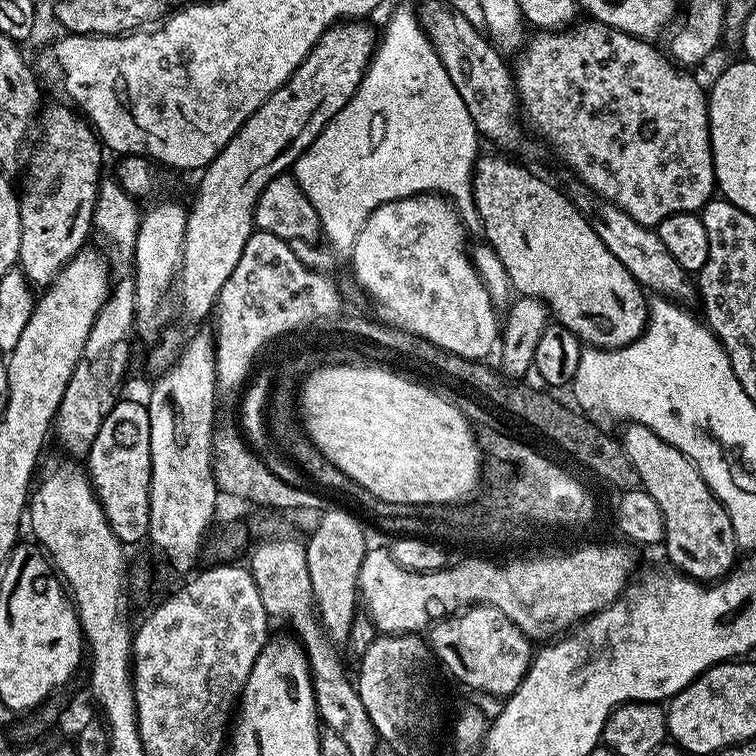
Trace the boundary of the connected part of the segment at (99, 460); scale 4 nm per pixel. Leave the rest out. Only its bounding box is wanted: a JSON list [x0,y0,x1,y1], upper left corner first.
[86,399,150,546]

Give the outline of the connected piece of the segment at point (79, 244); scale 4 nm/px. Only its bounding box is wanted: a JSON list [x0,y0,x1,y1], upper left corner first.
[18,106,102,290]

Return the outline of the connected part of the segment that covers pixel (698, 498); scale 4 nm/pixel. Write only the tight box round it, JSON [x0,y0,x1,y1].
[622,423,738,582]

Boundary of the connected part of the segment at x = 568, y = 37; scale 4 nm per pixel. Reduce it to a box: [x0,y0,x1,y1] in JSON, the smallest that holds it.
[514,19,716,226]

